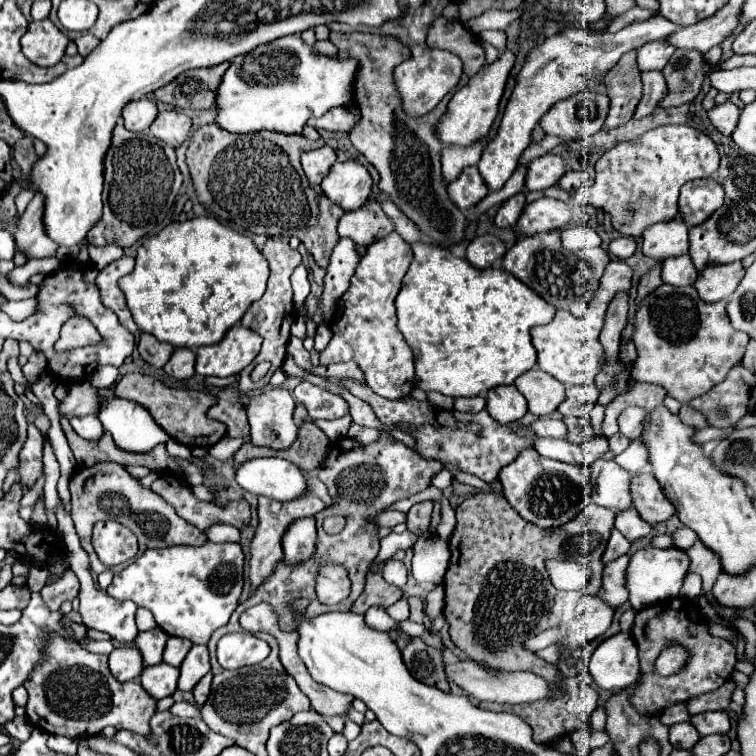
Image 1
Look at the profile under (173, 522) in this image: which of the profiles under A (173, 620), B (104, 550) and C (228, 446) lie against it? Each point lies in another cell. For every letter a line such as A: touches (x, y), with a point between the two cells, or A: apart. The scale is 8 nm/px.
A: touches (173, 545)
B: touches (119, 523)
C: apart

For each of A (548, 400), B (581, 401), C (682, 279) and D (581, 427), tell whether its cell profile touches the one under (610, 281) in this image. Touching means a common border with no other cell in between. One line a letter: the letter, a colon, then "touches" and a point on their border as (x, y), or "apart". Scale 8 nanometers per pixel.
A: touches (553, 377)
B: touches (575, 384)
C: apart
D: apart

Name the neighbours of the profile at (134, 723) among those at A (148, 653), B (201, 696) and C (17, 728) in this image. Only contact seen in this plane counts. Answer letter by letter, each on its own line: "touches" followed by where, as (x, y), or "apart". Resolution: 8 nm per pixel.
A: apart
B: apart
C: touches (30, 721)

